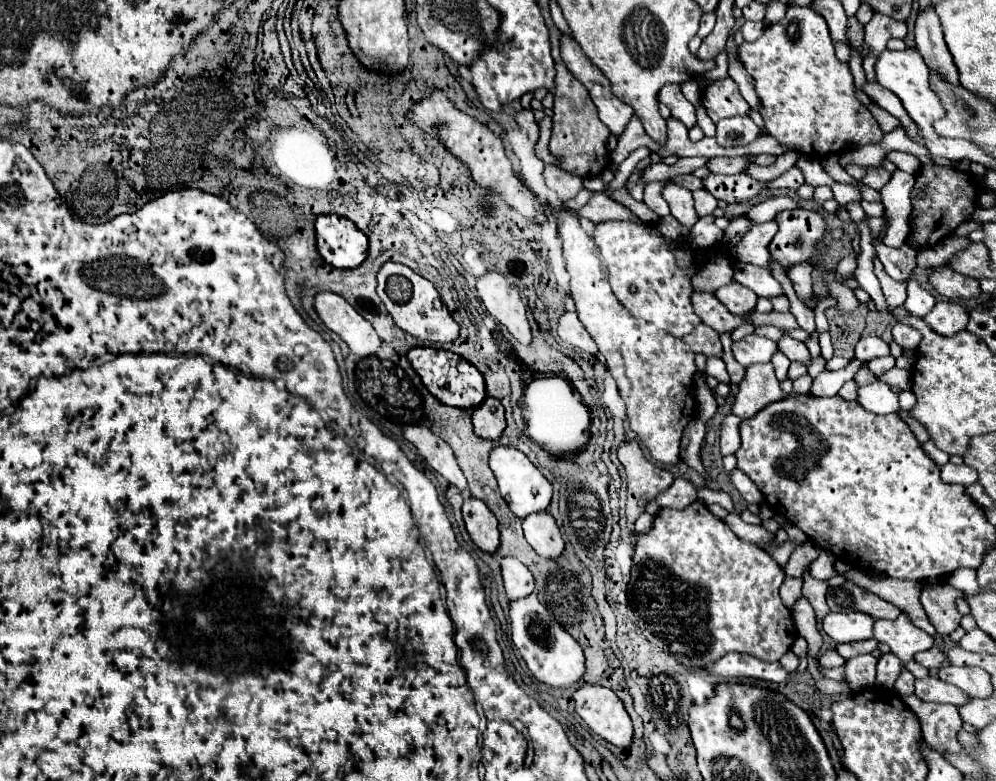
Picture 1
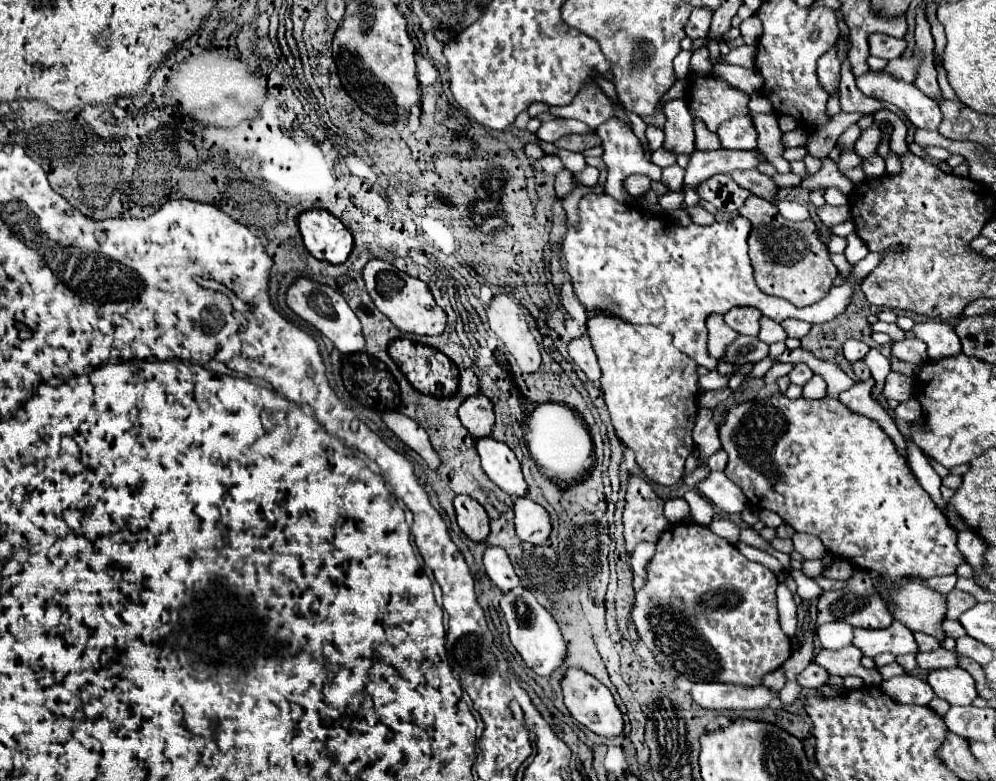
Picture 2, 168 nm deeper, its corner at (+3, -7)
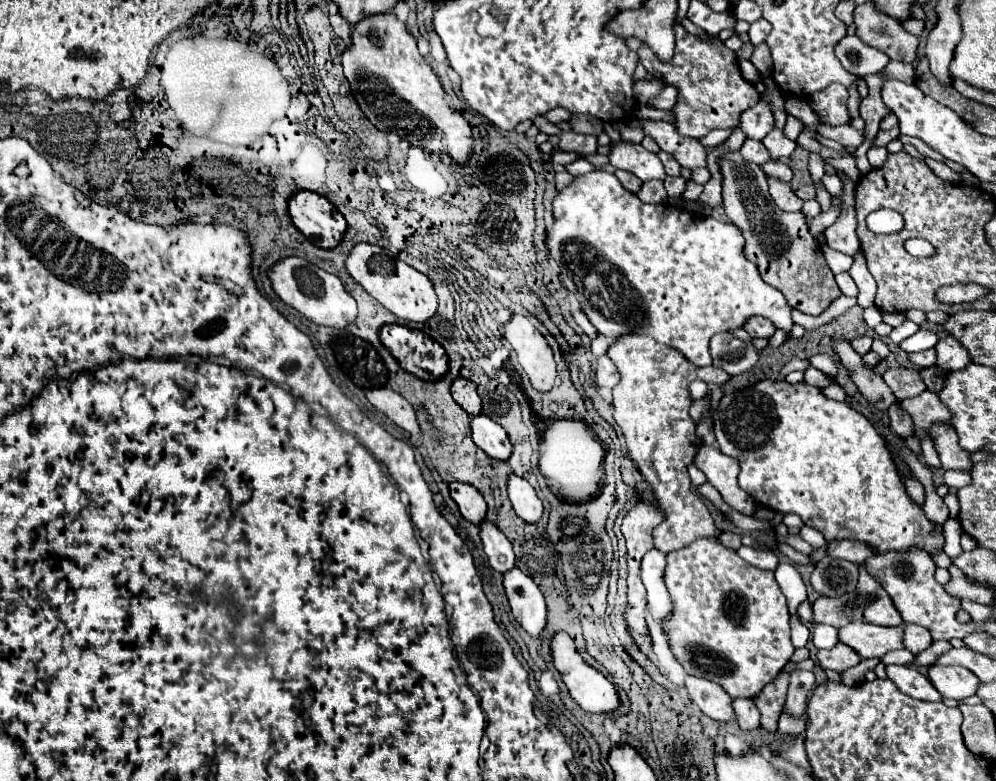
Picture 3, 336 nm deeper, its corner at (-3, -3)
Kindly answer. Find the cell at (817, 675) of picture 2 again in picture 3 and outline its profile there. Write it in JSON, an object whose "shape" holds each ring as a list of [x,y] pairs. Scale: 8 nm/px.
{"shape":[[[794,671],[790,675],[790,685],[788,685],[782,713],[790,715],[790,717],[804,717],[806,707],[800,707],[800,705],[806,705],[806,699],[808,699],[812,687],[814,687],[812,671]]]}

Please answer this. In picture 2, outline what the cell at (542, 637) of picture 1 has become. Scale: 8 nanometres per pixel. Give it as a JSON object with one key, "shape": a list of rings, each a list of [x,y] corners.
{"shape":[[[516,587],[500,599],[500,609],[510,629],[510,641],[524,659],[524,663],[540,677],[550,679],[550,675],[562,667],[566,661],[566,641],[560,633],[558,623],[554,617],[536,601],[536,597],[526,587]]]}

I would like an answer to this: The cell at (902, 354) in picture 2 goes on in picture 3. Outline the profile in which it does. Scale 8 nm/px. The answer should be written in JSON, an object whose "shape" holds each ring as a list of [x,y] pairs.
{"shape":[[[926,349],[926,351],[920,351],[920,353],[912,353],[908,357],[920,369],[926,369],[926,367],[936,365],[936,351],[934,349]]]}

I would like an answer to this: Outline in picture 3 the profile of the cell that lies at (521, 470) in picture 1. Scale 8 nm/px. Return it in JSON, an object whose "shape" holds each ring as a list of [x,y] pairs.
{"shape":[[[478,415],[478,417],[472,417],[470,421],[470,431],[472,431],[472,441],[486,453],[490,455],[492,459],[508,459],[510,453],[512,453],[512,445],[508,441],[508,435],[506,431],[496,423],[492,421],[490,417],[486,415]]]}

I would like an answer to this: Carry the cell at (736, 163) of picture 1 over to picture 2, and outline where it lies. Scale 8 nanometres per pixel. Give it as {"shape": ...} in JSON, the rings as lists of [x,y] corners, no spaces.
{"shape":[[[738,169],[736,173],[732,173],[732,179],[754,195],[760,195],[772,203],[776,201],[776,183],[768,175],[762,175],[758,169]]]}

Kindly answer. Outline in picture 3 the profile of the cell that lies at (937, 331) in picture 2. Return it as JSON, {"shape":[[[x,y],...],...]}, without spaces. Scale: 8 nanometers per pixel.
{"shape":[[[942,337],[936,345],[936,353],[938,353],[938,367],[944,369],[946,373],[960,371],[970,363],[970,355],[954,337]]]}

